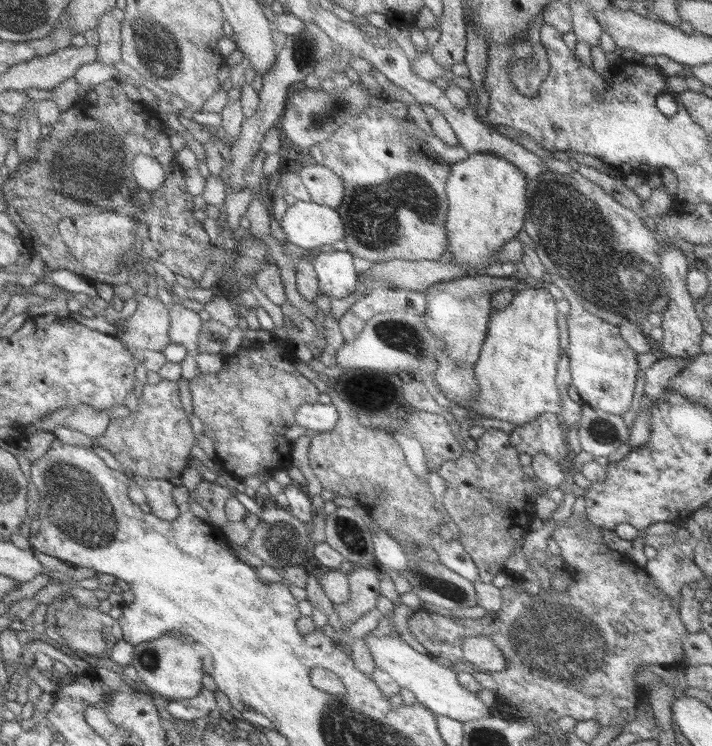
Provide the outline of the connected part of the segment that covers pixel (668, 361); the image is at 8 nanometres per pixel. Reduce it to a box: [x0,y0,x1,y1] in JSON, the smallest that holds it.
[644,358,690,402]

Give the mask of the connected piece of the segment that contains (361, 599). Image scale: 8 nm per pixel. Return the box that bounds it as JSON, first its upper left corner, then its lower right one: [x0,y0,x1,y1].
[336,565,383,629]

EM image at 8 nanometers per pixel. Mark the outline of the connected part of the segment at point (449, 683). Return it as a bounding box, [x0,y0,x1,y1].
[366,630,493,723]

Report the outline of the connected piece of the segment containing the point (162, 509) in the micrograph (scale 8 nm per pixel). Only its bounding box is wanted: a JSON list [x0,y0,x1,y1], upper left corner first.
[136,476,181,520]

